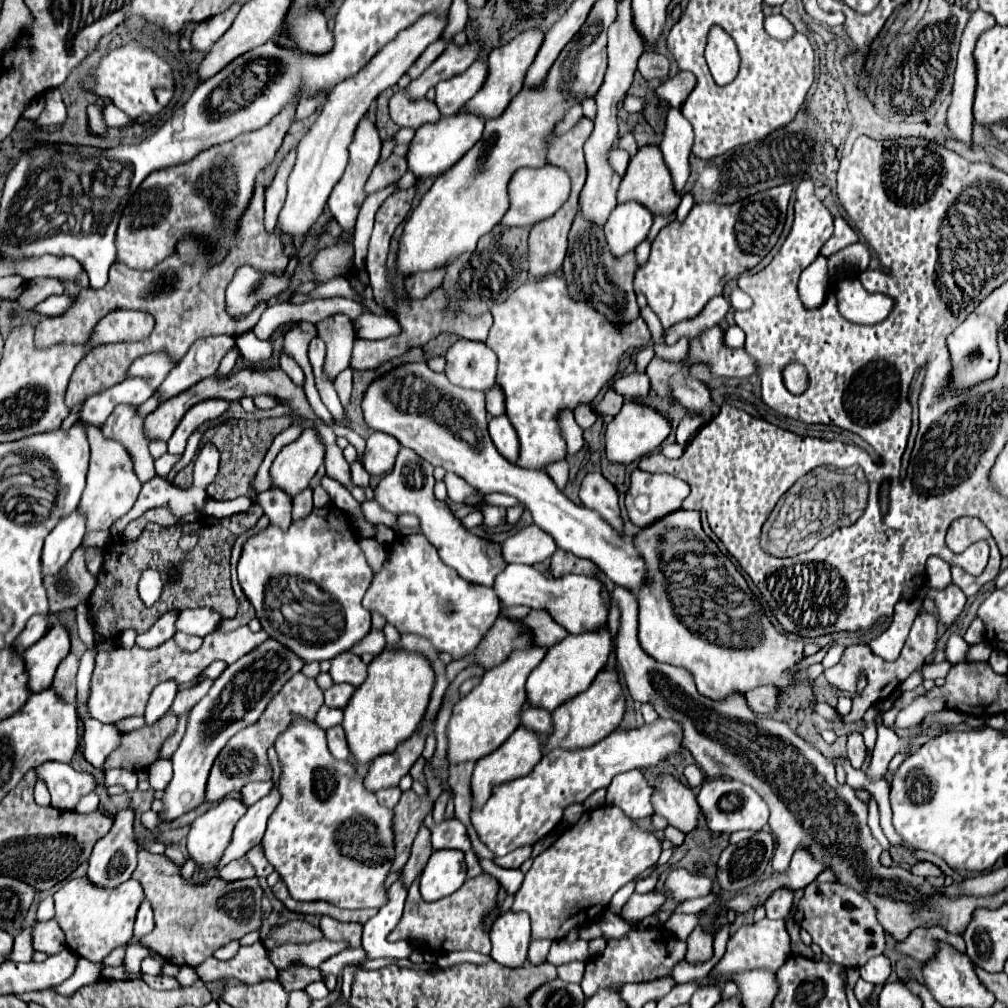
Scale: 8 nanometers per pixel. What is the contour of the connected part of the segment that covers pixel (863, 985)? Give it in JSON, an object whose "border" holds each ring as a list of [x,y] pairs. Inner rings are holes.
{"border":[[[862,978],[856,982],[856,986],[854,986],[854,994],[856,994],[856,998],[858,998],[858,1002],[866,1002],[866,998],[870,996],[870,992],[872,992],[872,984],[868,984],[868,982],[864,982]]]}

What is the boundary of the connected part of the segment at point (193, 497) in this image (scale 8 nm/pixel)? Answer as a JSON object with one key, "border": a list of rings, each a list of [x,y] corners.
{"border":[[[152,478],[146,484],[142,484],[142,492],[136,500],[136,504],[132,506],[132,510],[128,514],[124,514],[124,518],[118,518],[110,528],[112,541],[120,544],[120,536],[122,536],[126,524],[136,520],[138,516],[142,516],[146,510],[156,508],[156,506],[168,506],[176,516],[184,516],[184,514],[200,514],[200,508],[206,502],[206,486],[192,486],[188,490],[176,488],[172,486],[166,478]]]}

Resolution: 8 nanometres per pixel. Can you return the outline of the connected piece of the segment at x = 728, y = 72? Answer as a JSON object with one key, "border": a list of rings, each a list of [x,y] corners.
{"border":[[[718,26],[712,28],[706,46],[706,64],[716,84],[728,84],[740,70],[740,56],[732,38]]]}

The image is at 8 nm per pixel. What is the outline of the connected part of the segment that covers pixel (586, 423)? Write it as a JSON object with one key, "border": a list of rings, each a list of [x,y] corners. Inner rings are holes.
{"border":[[[578,406],[574,416],[576,416],[576,422],[580,424],[580,428],[582,428],[582,430],[588,430],[588,428],[596,422],[596,414],[592,412],[592,408],[590,408],[590,406]]]}

